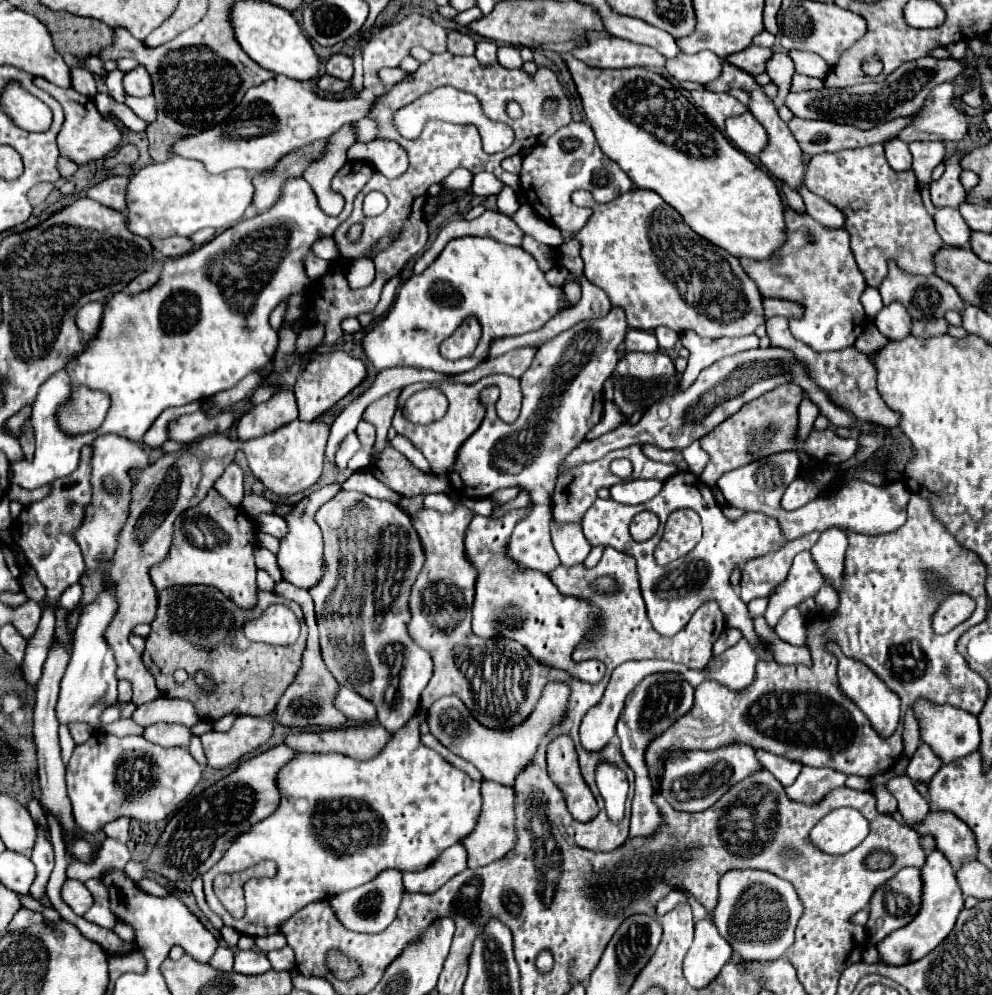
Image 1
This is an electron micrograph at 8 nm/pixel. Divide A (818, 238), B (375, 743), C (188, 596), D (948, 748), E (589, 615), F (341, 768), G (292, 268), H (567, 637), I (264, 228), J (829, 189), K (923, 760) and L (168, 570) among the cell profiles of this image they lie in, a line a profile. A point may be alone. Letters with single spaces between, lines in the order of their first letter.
A
B
C
D
E H
F
G I
J
K
L

